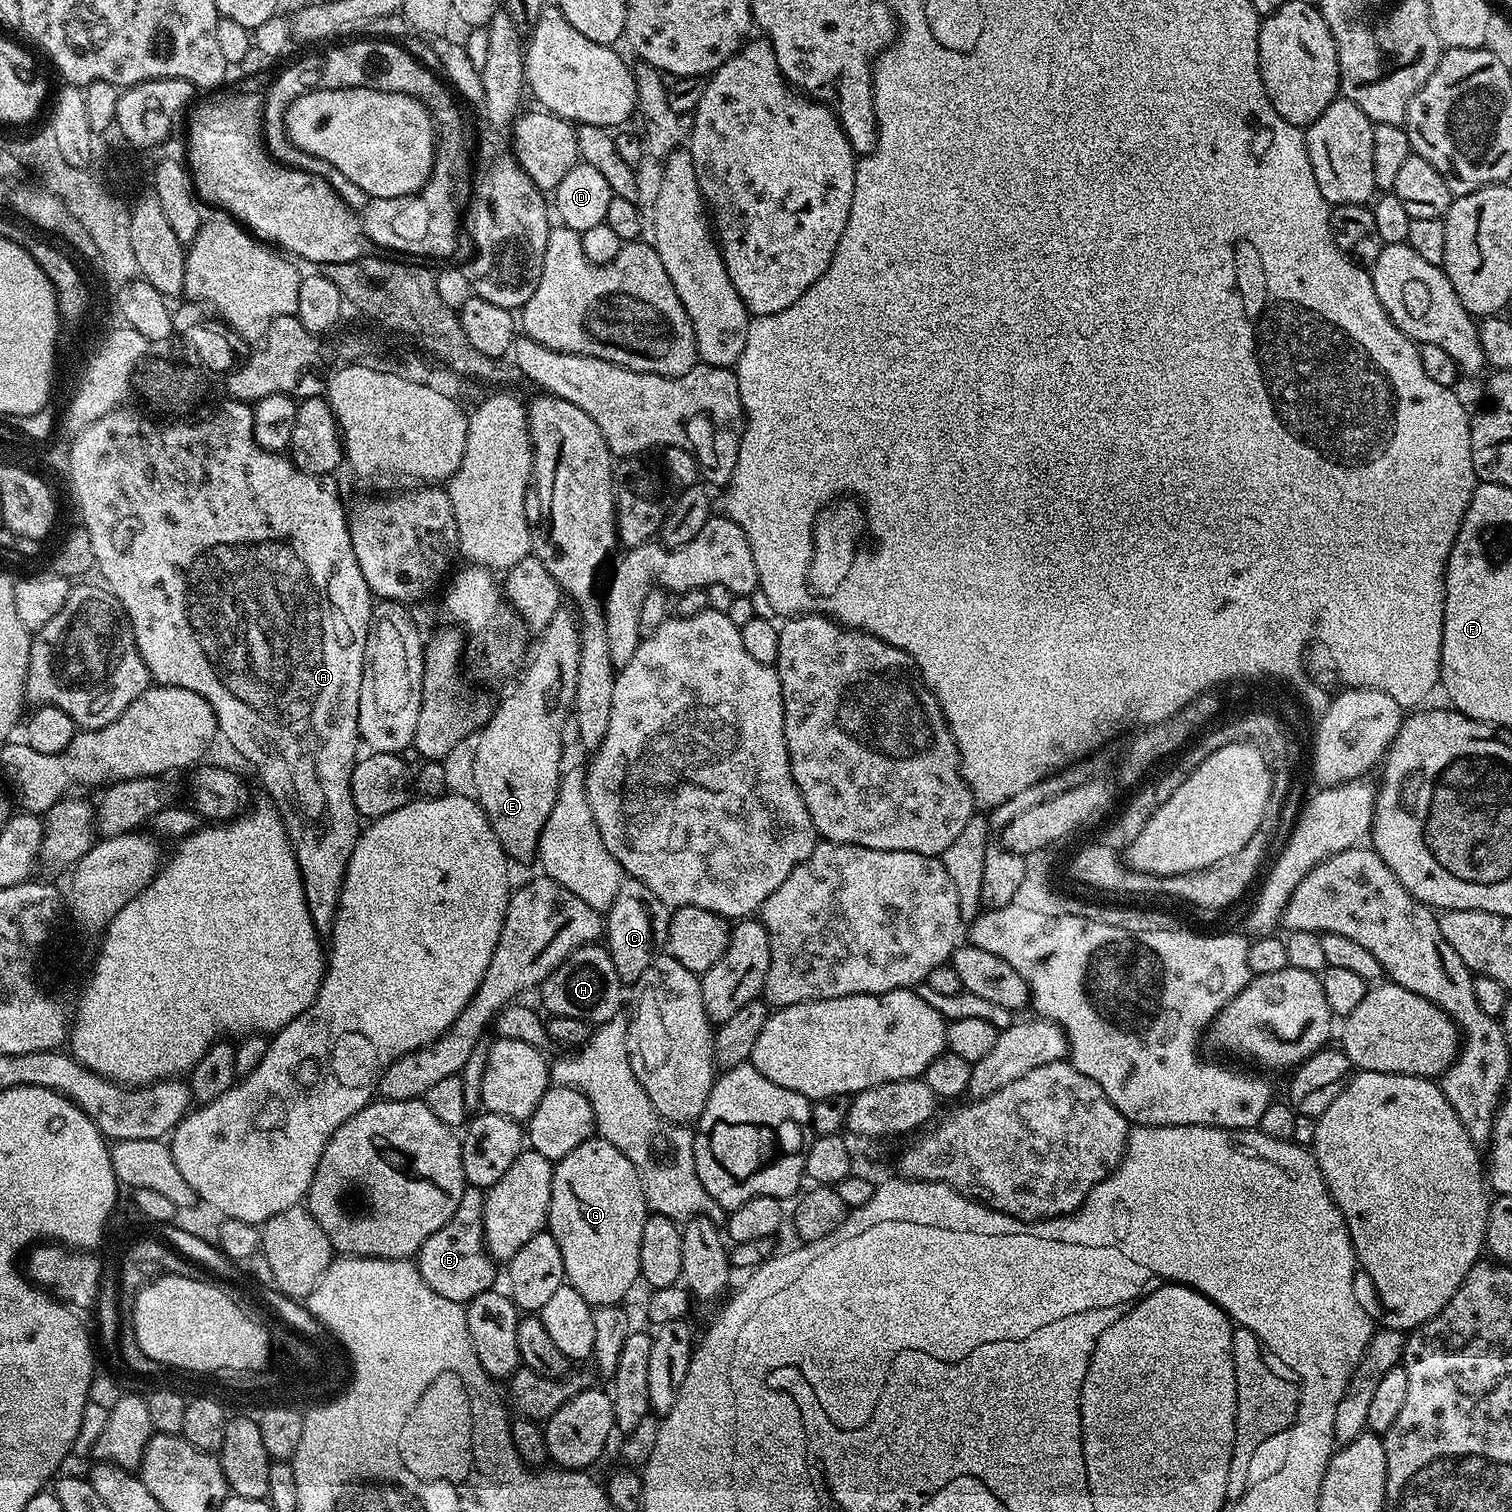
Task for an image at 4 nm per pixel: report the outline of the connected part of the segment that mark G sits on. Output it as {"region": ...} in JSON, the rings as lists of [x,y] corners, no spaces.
{"region":[[[593,1138],[555,1161],[546,1231],[562,1252],[564,1279],[593,1306],[620,1304],[640,1275],[642,1226],[650,1215],[634,1162],[610,1142]]]}

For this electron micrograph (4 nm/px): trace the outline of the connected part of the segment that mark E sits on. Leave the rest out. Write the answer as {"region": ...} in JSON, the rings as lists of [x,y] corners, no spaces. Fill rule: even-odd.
{"region":[[[561,610],[554,614],[554,618],[550,618],[550,626],[546,626],[538,633],[536,645],[531,645],[530,655],[527,657],[526,663],[523,665],[522,671],[519,673],[516,685],[512,688],[512,693],[505,698],[499,705],[498,703],[492,709],[492,716],[488,719],[487,724],[480,729],[476,744],[476,753],[472,756],[472,784],[476,787],[474,791],[475,799],[478,801],[481,808],[484,809],[484,815],[492,823],[492,829],[498,839],[500,845],[504,847],[505,852],[513,861],[528,860],[537,855],[537,844],[543,828],[546,826],[547,819],[550,818],[550,812],[554,809],[554,804],[559,796],[559,784],[562,775],[562,765],[560,766],[560,755],[565,755],[566,750],[562,746],[562,726],[564,719],[570,715],[570,709],[574,698],[576,697],[576,687],[578,686],[578,662],[580,661],[580,630],[578,620],[575,615],[572,616],[567,610]]]}

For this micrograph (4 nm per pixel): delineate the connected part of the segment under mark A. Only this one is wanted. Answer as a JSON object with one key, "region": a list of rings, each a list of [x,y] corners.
{"region":[[[237,400],[235,404],[227,406],[225,413],[197,428],[153,427],[141,420],[135,407],[126,407],[116,407],[112,416],[98,424],[86,426],[70,444],[67,473],[71,482],[70,492],[76,495],[74,504],[79,511],[82,527],[90,534],[96,568],[106,578],[108,591],[118,598],[132,623],[134,642],[138,646],[138,654],[142,654],[142,662],[146,662],[149,677],[156,684],[178,686],[182,690],[194,690],[194,694],[200,694],[210,704],[210,710],[214,710],[219,735],[225,736],[232,743],[233,750],[241,752],[256,767],[256,776],[261,786],[276,799],[274,807],[288,831],[310,918],[316,923],[317,932],[327,933],[336,919],[346,866],[362,831],[362,817],[352,801],[352,771],[358,759],[356,746],[361,743],[358,728],[359,691],[362,687],[363,654],[374,605],[372,591],[366,586],[366,578],[362,578],[362,569],[358,567],[358,558],[354,558],[346,504],[344,508],[331,475],[306,474],[287,455],[268,452],[256,444],[251,403]]]}

